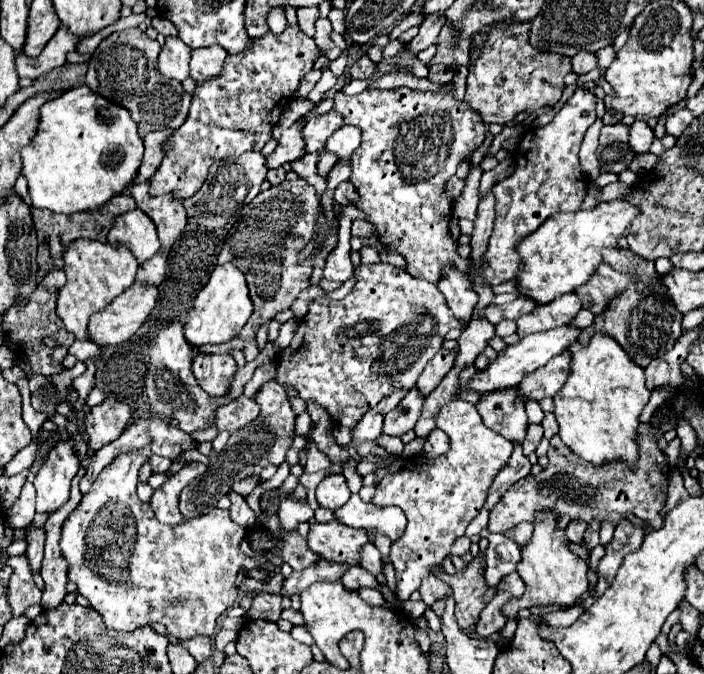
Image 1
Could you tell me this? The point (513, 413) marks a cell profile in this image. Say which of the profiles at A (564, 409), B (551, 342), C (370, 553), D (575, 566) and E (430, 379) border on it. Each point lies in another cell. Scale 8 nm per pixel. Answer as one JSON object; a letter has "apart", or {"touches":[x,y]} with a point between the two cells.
{"A":"apart","B":{"touches":[498,390]},"C":"apart","D":"apart","E":"apart"}

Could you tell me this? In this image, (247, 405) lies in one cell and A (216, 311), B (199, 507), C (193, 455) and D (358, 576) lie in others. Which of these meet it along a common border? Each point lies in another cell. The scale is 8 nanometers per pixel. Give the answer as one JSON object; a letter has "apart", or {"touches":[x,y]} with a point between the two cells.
{"A":"apart","B":{"touches":[253,419]},"C":"apart","D":"apart"}

